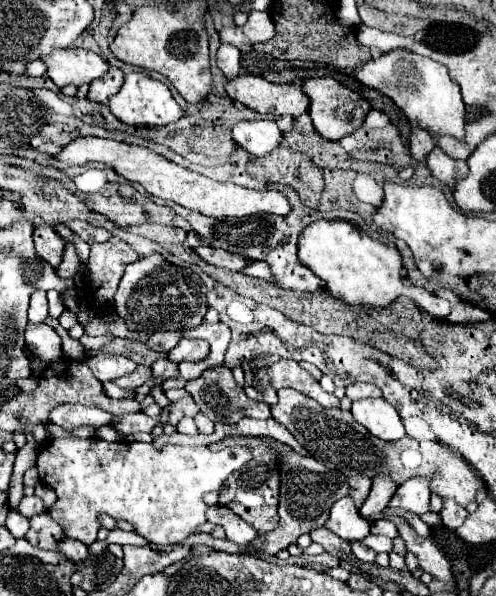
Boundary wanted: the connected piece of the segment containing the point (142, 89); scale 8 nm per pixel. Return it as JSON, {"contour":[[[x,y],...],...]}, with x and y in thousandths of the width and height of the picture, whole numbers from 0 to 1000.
{"contour":[[[292,121],[252,124],[252,138],[244,151],[232,161],[220,161],[216,174],[244,205],[268,208],[268,211],[333,211],[373,195],[373,188],[365,185],[365,178],[353,171],[349,158],[341,154],[341,148]]]}

